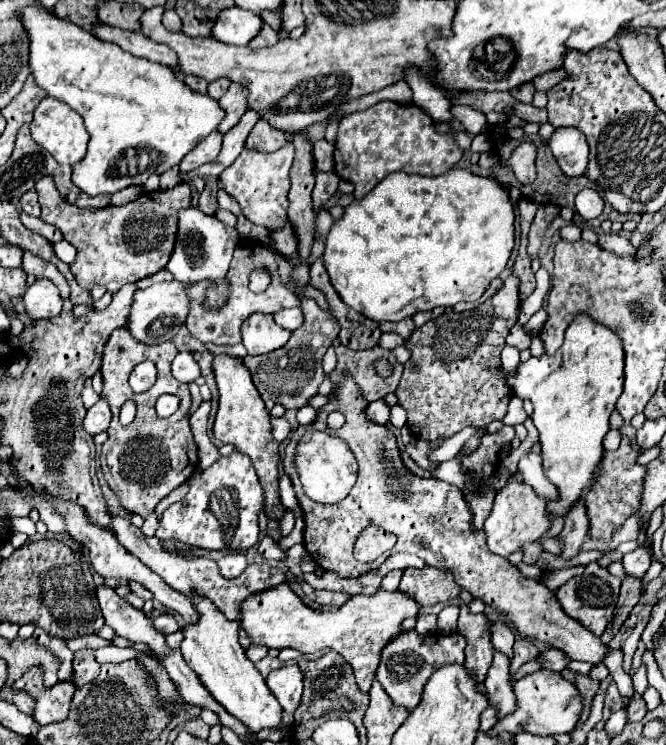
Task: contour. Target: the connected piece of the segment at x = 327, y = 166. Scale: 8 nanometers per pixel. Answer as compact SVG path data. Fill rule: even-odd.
M319 140L313 144L313 162L315 174L317 172L331 172L333 170L333 144L327 140Z

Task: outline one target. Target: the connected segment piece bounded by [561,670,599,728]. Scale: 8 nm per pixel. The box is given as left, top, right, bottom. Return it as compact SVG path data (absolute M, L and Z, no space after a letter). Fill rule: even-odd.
M563 670L561 676L563 676L567 682L575 684L575 688L579 690L579 694L583 696L583 716L579 718L579 724L577 724L577 728L579 728L579 726L583 726L583 722L589 718L589 710L591 710L591 704L593 704L593 696L595 696L597 690L599 690L599 682L597 682L597 680L591 680L591 678L585 676L585 674L577 674L577 672L571 672L571 670Z

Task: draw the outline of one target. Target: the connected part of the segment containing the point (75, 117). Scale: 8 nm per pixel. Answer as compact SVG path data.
M47 98L35 108L35 116L33 116L33 122L31 122L31 136L59 164L75 164L87 152L89 136L87 136L87 130L83 126L83 118L73 108L67 108L67 104L63 104L61 100Z

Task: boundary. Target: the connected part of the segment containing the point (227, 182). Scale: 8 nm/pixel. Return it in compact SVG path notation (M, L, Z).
M287 142L283 148L263 154L263 152L253 152L253 150L243 150L241 156L219 176L223 190L233 196L243 214L265 228L283 228L287 220L287 192L289 192L289 168L293 164L293 154L295 148L291 142Z

